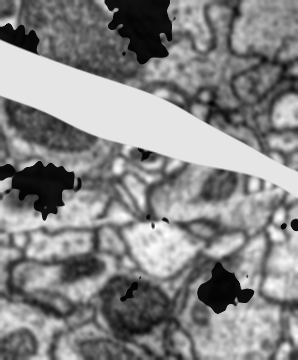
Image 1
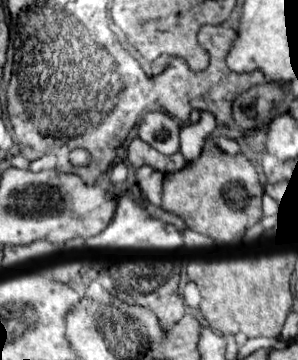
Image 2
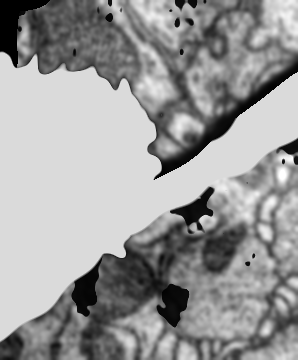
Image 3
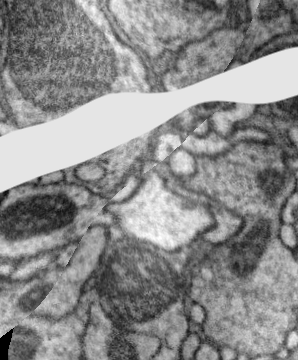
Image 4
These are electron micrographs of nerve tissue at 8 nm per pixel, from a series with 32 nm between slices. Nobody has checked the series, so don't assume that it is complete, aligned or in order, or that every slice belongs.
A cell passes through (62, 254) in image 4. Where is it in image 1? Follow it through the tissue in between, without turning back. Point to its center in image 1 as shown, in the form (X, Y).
(107, 239)

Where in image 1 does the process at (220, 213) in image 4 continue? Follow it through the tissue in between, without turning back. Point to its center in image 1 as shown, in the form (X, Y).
(223, 245)

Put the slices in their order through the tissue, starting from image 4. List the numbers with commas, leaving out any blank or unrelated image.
4, 3, 2, 1

